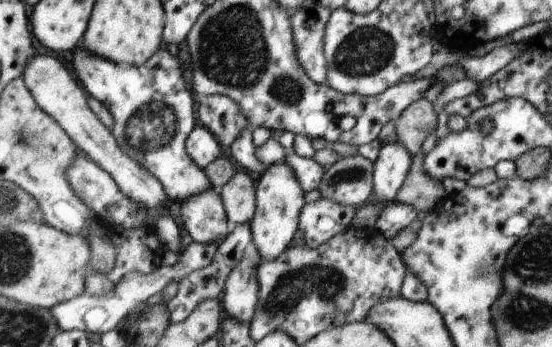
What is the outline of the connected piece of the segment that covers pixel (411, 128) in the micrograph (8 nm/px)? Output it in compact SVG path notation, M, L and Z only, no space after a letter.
M421 97L405 107L394 122L396 141L411 155L417 155L421 143L435 131L436 113L432 103Z

